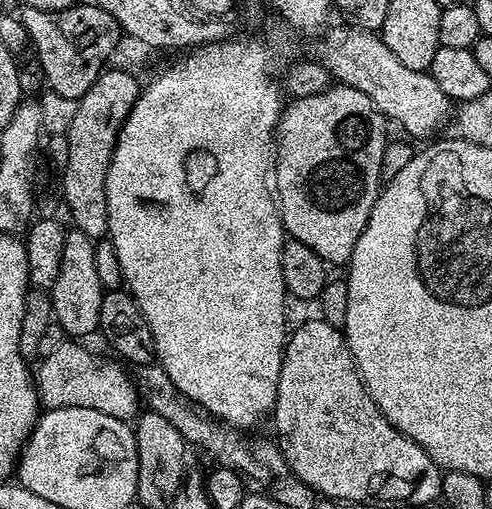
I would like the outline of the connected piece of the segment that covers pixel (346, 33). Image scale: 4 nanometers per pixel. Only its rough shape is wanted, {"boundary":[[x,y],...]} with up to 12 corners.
{"boundary":[[330,26],[316,58],[386,120],[428,140],[451,115],[428,71],[380,34]]}

